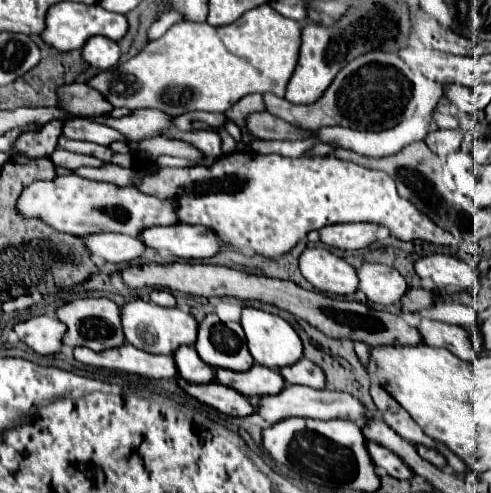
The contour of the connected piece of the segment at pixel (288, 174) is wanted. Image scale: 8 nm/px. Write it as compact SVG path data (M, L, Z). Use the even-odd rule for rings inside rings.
M232 152L222 156L210 168L192 166L192 168L162 168L158 174L148 176L136 186L148 194L158 198L180 198L178 218L186 224L200 224L218 232L218 236L228 246L252 246L262 256L280 256L290 252L300 238L304 238L310 230L320 230L330 224L346 224L358 220L370 220L370 224L386 226L394 238L410 242L410 240L426 240L432 244L456 246L462 240L450 232L444 232L440 226L432 224L428 216L424 216L410 200L404 200L396 192L394 180L382 170L368 170L364 166L338 160L334 156L320 158L286 158L280 154L256 154L248 152Z

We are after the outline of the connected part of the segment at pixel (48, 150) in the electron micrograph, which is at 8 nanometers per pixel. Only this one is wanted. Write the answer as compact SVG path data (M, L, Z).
M52 120L52 122L44 124L40 132L26 132L24 136L20 136L20 140L16 140L16 150L12 154L24 152L26 156L50 156L56 150L56 140L60 136L62 124L64 124L64 120Z

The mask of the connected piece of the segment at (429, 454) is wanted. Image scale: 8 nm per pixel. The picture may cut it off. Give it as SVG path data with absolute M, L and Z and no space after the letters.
M416 444L416 450L418 450L418 454L420 454L424 460L428 460L430 464L434 464L434 466L438 466L438 468L444 468L444 466L446 466L446 458L444 458L440 452L436 452L434 448Z

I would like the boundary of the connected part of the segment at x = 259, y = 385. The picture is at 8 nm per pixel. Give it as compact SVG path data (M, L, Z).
M254 364L246 372L232 372L232 370L218 368L216 380L250 398L252 396L274 396L286 386L286 380L280 376L280 372L260 366L260 364Z

